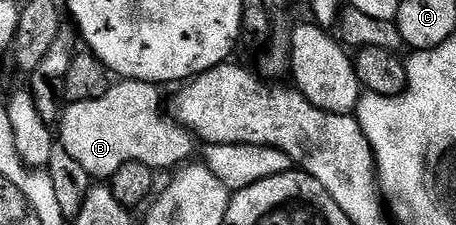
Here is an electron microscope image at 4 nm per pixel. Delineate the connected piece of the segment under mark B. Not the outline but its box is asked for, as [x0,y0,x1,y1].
[59,80,195,179]

